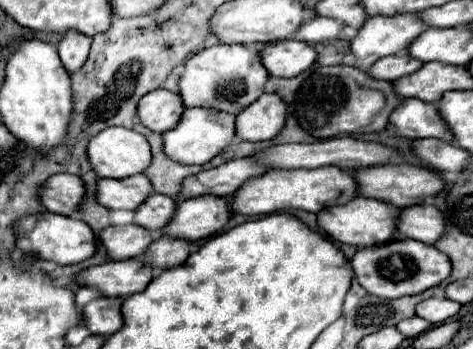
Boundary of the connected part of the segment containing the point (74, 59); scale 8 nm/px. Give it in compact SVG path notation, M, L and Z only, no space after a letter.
M65 31L61 41L59 41L59 57L65 65L65 69L77 71L87 55L89 55L89 47L91 47L91 37L79 33L79 31Z

